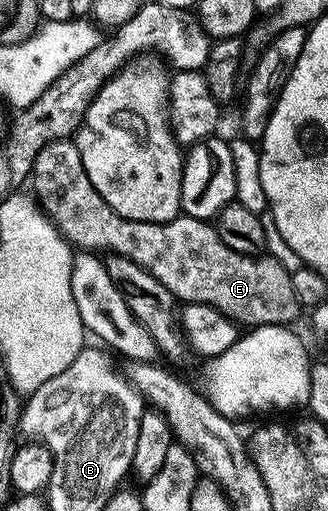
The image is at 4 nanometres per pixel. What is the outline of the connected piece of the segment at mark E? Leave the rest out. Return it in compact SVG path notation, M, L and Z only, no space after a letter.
M74 140L50 141L48 145L41 147L31 168L29 189L39 208L50 217L68 245L76 250L96 255L114 254L117 257L136 261L180 302L201 303L209 307L217 307L217 311L234 318L237 323L245 327L290 326L291 320L301 312L297 295L293 295L292 272L286 270L270 255L246 257L233 251L233 247L225 247L225 243L219 238L218 228L214 224L198 221L195 217L186 215L174 217L165 225L130 221L117 215L117 211L113 211L113 207L109 207L109 203L105 203L105 199L101 199L101 195L97 195L93 183L89 183L89 175L85 175L85 163L81 163L81 151L77 151Z

